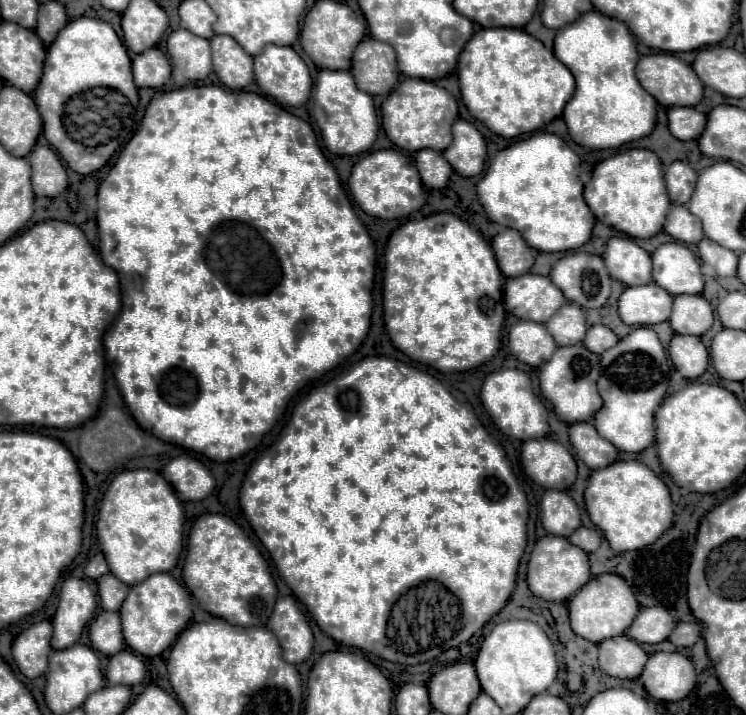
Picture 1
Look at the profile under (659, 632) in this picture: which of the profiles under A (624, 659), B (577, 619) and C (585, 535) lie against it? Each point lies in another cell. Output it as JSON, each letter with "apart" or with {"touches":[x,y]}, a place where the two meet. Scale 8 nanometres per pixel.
{"A":{"touches":[633,639]},"B":{"touches":[632,622]},"C":"apart"}

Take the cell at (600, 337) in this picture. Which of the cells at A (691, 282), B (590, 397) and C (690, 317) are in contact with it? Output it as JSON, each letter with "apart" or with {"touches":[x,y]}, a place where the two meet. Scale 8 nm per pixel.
{"A":"apart","B":{"touches":[591,350]},"C":"apart"}

